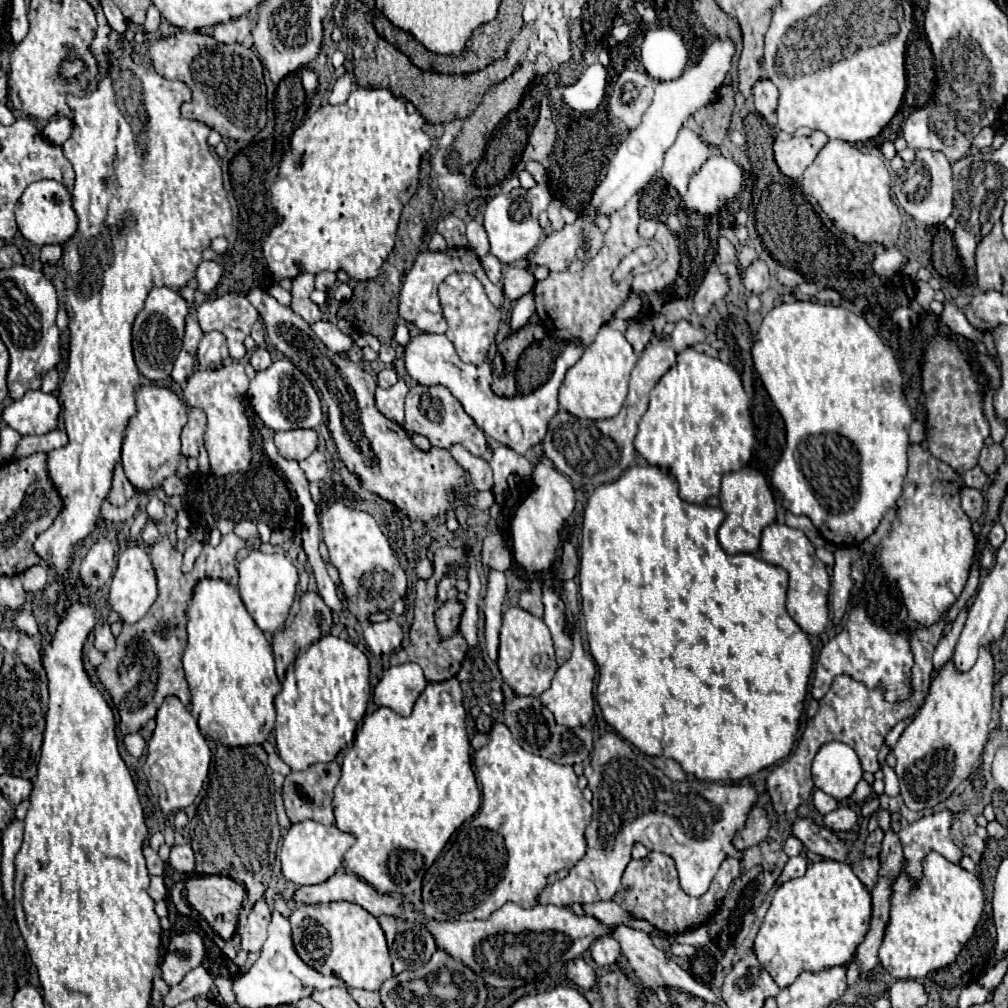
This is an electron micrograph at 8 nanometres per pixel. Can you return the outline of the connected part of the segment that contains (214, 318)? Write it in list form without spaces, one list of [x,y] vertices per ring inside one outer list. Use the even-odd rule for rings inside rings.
[[[224,292],[216,298],[204,300],[196,308],[196,312],[202,332],[222,332],[228,340],[230,356],[234,360],[246,356],[244,338],[250,334],[252,324],[258,320],[258,312],[246,296],[236,292]]]

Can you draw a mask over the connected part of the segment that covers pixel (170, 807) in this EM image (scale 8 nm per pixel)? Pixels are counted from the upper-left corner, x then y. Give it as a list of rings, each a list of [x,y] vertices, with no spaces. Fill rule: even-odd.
[[[168,696],[156,714],[156,730],[148,742],[148,756],[144,762],[144,776],[148,778],[148,784],[154,796],[158,798],[164,814],[188,808],[194,802],[194,798],[204,786],[204,780],[208,778],[210,760],[212,752],[204,736],[200,734],[194,716],[184,708],[184,704],[176,696]],[[154,764],[162,768],[162,776],[158,780],[150,776],[150,768]]]

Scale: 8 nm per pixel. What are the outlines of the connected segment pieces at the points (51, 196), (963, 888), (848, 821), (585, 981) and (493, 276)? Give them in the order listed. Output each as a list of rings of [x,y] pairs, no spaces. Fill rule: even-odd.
[[[40,180],[30,184],[20,196],[16,204],[16,222],[18,222],[18,230],[26,240],[44,246],[44,244],[64,244],[76,232],[78,218],[72,210],[70,192],[60,182]]]
[[[930,852],[922,860],[922,878],[912,880],[904,870],[892,884],[890,920],[880,946],[880,966],[894,980],[916,980],[928,972],[948,966],[972,938],[982,916],[984,894],[980,880],[962,866],[948,862],[938,852]],[[916,882],[916,886],[910,886]]]
[[[840,806],[838,810],[824,816],[824,826],[834,832],[848,832],[856,824],[856,820],[858,820],[858,814],[852,808]]]
[[[582,958],[568,962],[568,978],[580,988],[592,988],[596,984],[596,972]]]
[[[488,252],[486,256],[480,258],[480,262],[482,262],[482,266],[484,266],[488,278],[490,278],[494,284],[500,284],[500,278],[502,278],[502,264],[496,260],[496,256],[492,256],[492,254]]]

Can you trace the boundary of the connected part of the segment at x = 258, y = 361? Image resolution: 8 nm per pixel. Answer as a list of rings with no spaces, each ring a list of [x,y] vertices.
[[[256,348],[250,356],[250,364],[254,366],[254,370],[266,370],[272,364],[270,352],[266,348]]]

